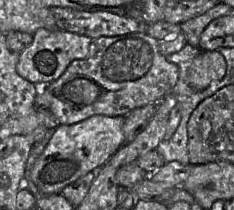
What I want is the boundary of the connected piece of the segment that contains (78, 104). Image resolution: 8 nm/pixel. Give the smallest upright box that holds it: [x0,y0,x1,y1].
[43,33,179,125]

